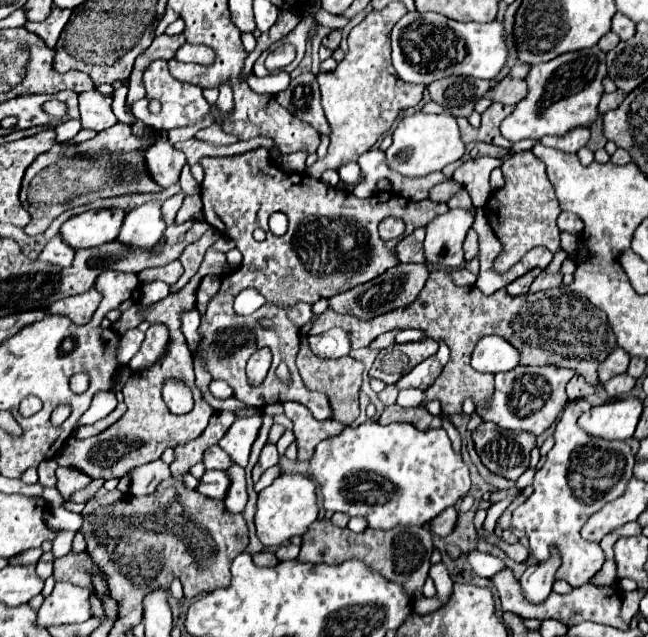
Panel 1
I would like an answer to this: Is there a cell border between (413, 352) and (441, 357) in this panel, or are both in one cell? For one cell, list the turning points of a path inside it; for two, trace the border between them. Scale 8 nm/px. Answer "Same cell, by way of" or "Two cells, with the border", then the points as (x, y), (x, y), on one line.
Two cells, with the border (395, 385), (401, 378), (410, 373), (416, 365), (428, 360), (432, 353), (438, 352), (439, 342)

